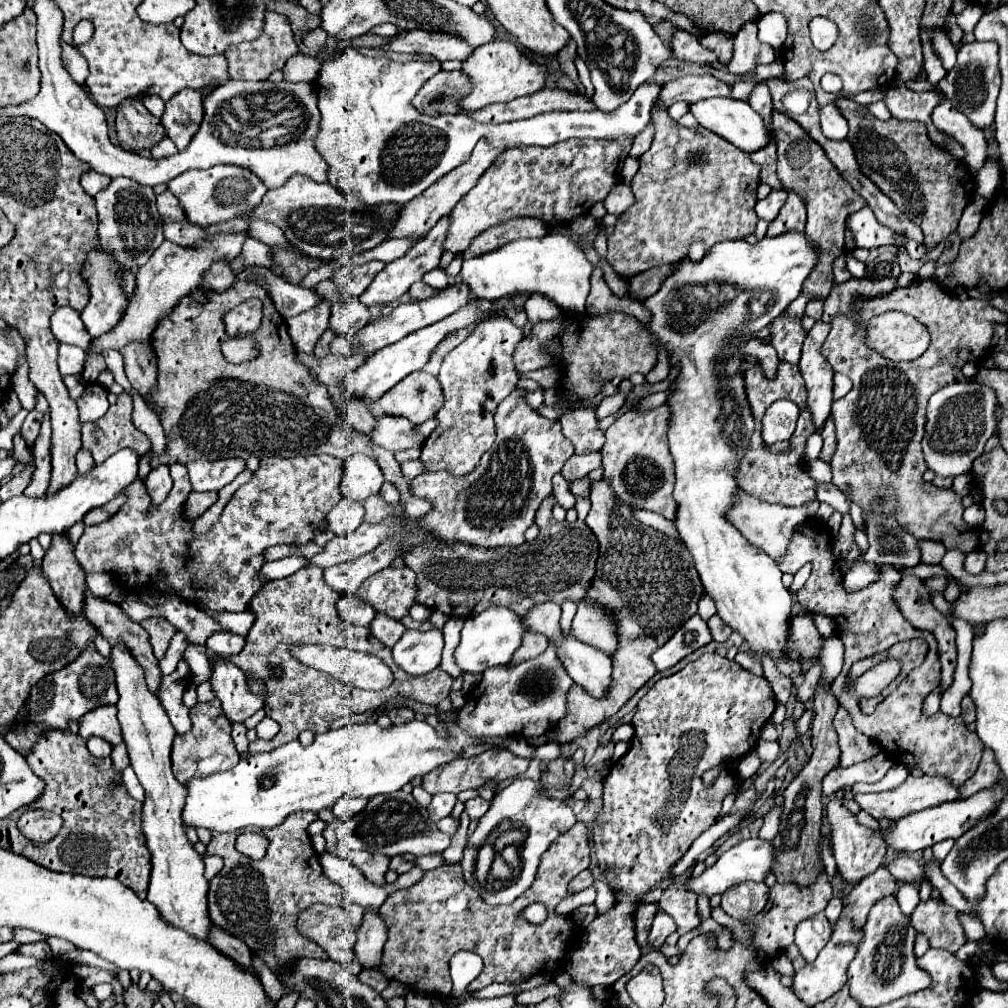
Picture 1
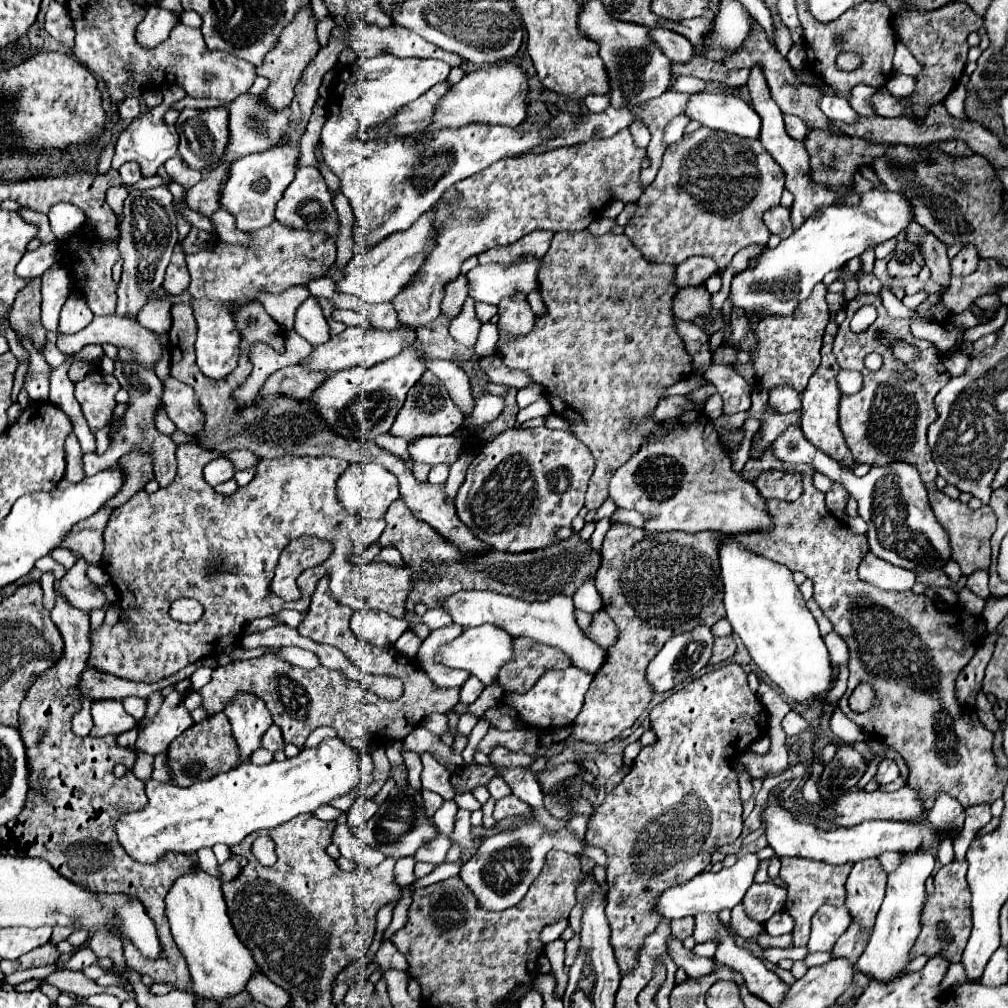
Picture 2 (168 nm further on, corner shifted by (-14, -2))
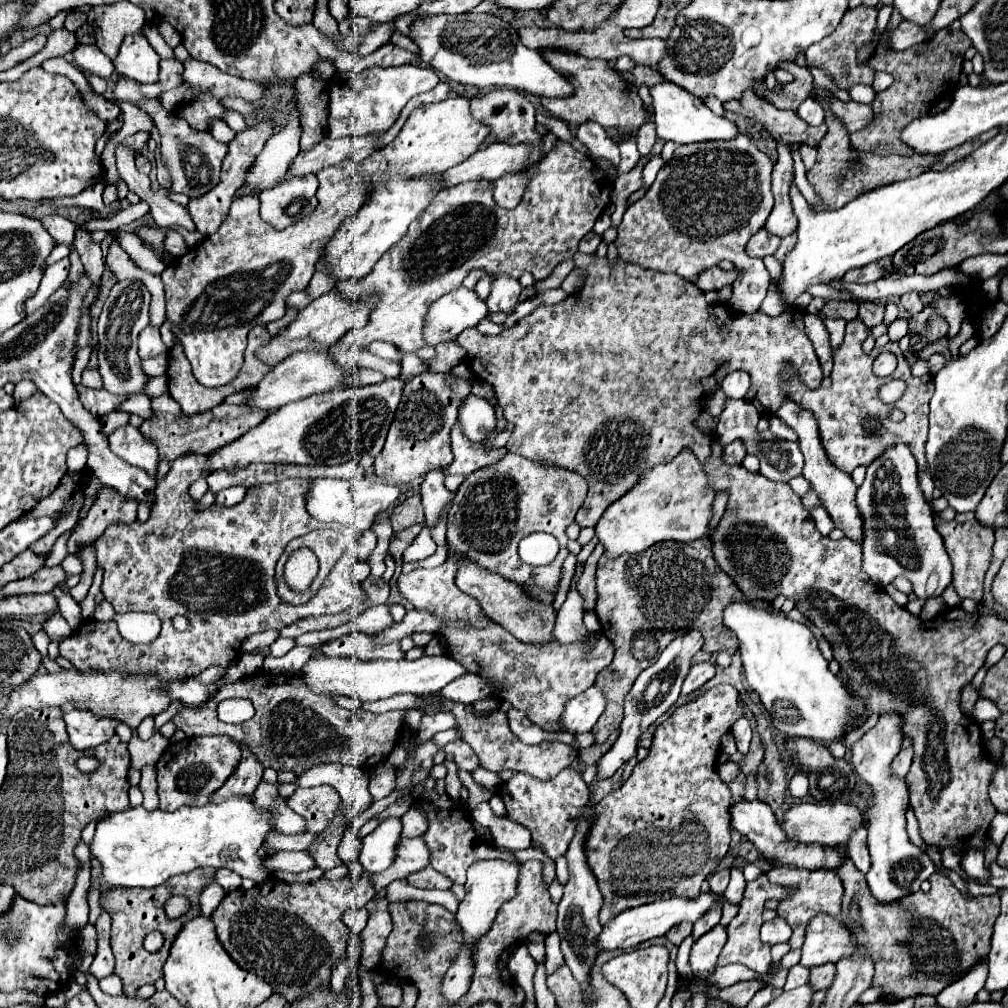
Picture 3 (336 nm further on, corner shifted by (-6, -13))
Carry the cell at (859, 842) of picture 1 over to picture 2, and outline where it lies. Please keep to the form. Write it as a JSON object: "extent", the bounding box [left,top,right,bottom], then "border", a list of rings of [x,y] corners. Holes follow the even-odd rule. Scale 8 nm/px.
{"extent":[846,858,888,926],"border":[[[866,858],[854,864],[846,880],[846,908],[860,926],[874,926],[876,912],[884,900],[886,880],[888,874],[878,858]]]}

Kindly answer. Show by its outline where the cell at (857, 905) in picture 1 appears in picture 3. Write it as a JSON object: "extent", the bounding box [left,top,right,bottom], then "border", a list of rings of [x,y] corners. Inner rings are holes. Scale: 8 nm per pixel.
{"extent":[808,963,836,991],"border":[[[832,963],[812,967],[812,969],[810,969],[810,979],[808,979],[808,983],[812,985],[814,991],[828,989],[828,987],[832,985],[832,981],[834,981],[834,971],[836,971],[836,967],[834,967]]]}

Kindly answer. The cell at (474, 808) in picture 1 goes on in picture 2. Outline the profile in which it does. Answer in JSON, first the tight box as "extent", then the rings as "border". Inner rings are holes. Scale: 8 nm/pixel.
{"extent":[494,796,530,820],"border":[[[506,796],[506,798],[500,798],[496,800],[496,808],[494,808],[494,820],[502,820],[502,818],[508,818],[508,816],[514,816],[514,814],[528,814],[530,806],[522,800],[518,800],[516,796]]]}

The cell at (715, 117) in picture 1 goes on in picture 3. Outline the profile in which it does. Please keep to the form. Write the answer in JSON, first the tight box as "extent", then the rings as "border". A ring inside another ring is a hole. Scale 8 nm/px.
{"extent":[650,81,738,145],"border":[[[662,81],[650,87],[652,109],[654,109],[654,123],[656,135],[666,141],[674,141],[676,145],[684,143],[698,143],[698,141],[714,141],[714,139],[732,139],[738,135],[738,127],[728,121],[726,117],[716,117],[700,97],[676,87],[674,83]]]}

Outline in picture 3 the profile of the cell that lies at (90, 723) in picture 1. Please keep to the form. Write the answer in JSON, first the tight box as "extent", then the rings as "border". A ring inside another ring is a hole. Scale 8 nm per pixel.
{"extent":[64,709,118,751],"border":[[[76,709],[64,713],[64,723],[70,735],[70,743],[78,751],[106,743],[114,735],[114,729],[118,725],[118,721],[114,719],[98,719],[86,711],[76,711]]]}

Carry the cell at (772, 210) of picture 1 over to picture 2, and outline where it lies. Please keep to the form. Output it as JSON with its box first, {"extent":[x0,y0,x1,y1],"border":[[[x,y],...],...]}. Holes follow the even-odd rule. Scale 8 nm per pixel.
{"extent":[764,206,792,238],"border":[[[776,206],[776,208],[770,208],[766,214],[764,214],[764,224],[768,226],[768,230],[772,234],[778,234],[780,238],[788,238],[792,234],[792,224],[790,224],[790,208],[784,208],[784,206]]]}

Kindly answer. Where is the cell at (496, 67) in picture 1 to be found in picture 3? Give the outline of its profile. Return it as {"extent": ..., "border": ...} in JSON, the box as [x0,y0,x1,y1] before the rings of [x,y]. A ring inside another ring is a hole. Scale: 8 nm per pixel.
{"extent":[162,95,488,387],"border":[[[458,95],[456,99],[444,99],[414,109],[400,135],[358,165],[340,163],[320,171],[320,203],[316,211],[284,231],[276,231],[270,223],[260,219],[258,195],[232,201],[222,227],[196,247],[188,249],[186,255],[176,257],[162,273],[166,321],[170,321],[174,337],[182,343],[196,381],[204,387],[222,387],[238,375],[248,331],[256,325],[266,325],[284,317],[286,295],[308,287],[324,243],[328,243],[344,219],[356,215],[366,203],[366,197],[380,185],[382,175],[416,179],[444,173],[468,159],[486,135],[488,127],[470,115],[470,101]]]}

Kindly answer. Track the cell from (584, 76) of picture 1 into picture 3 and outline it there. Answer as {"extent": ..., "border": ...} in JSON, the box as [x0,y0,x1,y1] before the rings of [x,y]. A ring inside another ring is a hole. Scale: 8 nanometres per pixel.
{"extent":[576,123,620,167],"border":[[[596,123],[580,125],[578,133],[576,133],[576,139],[590,151],[592,159],[608,159],[614,167],[620,161],[616,143],[612,143],[608,139],[608,135],[604,133],[604,129],[600,125],[596,125]]]}

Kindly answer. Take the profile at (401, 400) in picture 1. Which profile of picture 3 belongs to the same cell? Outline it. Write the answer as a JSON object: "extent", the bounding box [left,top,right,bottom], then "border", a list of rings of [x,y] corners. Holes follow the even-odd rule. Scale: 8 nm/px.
{"extent":[374,373,470,483],"border":[[[428,373],[428,375],[418,375],[412,381],[408,381],[404,385],[404,393],[402,393],[402,403],[396,411],[396,419],[388,431],[386,437],[386,445],[380,451],[380,455],[374,459],[374,473],[382,479],[388,479],[392,483],[410,483],[414,479],[420,479],[422,475],[426,475],[428,471],[432,471],[432,467],[448,467],[452,463],[452,451],[450,451],[450,431],[456,423],[458,417],[458,407],[464,395],[470,393],[470,379],[464,377],[456,377],[454,373]],[[448,377],[452,379],[452,389],[448,387]]]}

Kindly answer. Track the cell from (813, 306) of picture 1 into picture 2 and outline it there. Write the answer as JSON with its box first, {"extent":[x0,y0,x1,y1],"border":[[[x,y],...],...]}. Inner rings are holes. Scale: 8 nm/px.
{"extent":[826,292,846,314],"border":[[[832,292],[826,294],[826,302],[828,302],[828,308],[830,308],[832,314],[836,314],[838,310],[842,310],[844,304],[846,304],[846,300],[844,300],[842,294],[832,294]]]}

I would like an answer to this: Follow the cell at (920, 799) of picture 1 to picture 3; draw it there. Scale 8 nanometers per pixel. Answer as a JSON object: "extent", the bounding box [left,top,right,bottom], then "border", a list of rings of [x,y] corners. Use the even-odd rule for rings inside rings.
{"extent":[782,803,864,845],"border":[[[800,803],[800,805],[790,807],[784,813],[784,821],[782,821],[782,829],[788,839],[792,839],[796,843],[808,843],[808,845],[812,845],[812,843],[816,843],[816,845],[844,845],[848,841],[848,837],[852,835],[852,831],[862,825],[864,825],[862,813],[854,805],[846,805],[846,803],[834,803],[834,805]]]}

